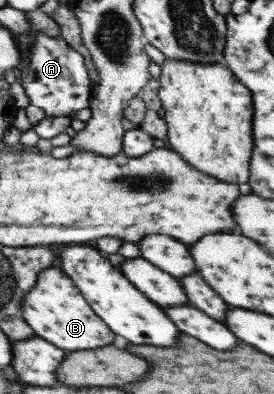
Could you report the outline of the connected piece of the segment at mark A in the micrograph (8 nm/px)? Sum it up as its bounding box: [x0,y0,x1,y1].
[21,32,94,118]

